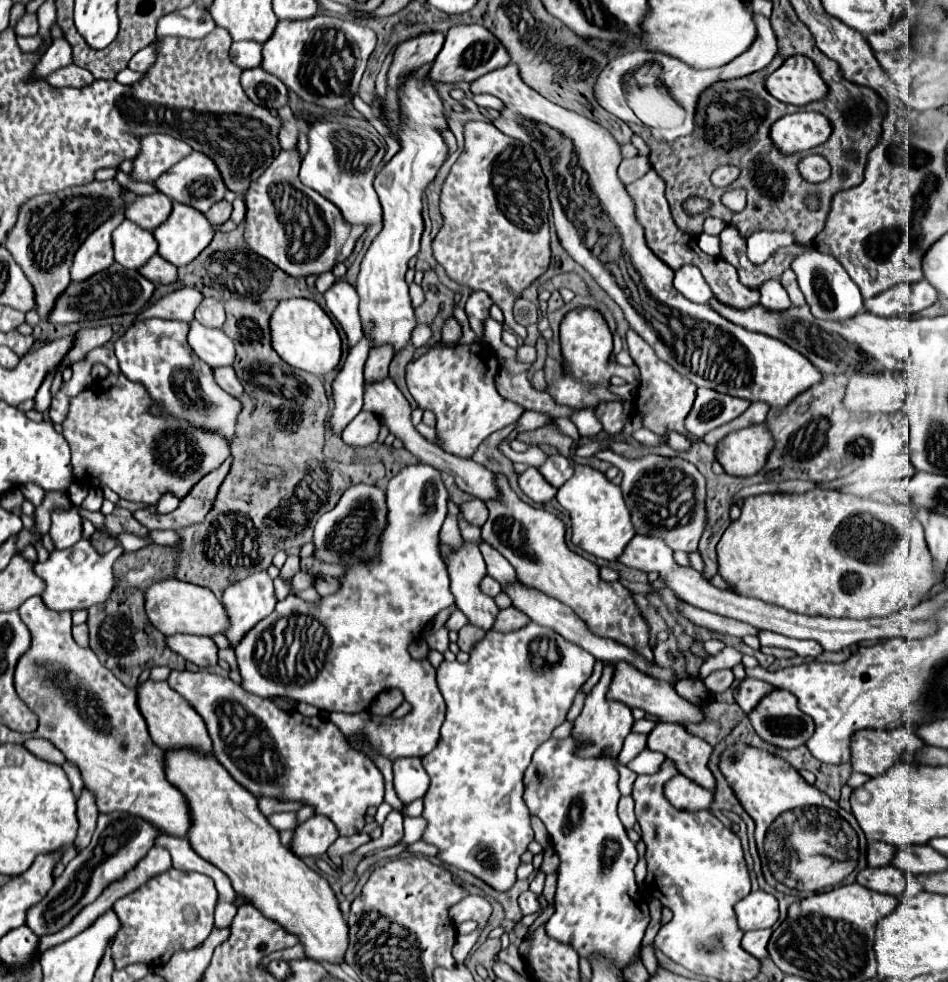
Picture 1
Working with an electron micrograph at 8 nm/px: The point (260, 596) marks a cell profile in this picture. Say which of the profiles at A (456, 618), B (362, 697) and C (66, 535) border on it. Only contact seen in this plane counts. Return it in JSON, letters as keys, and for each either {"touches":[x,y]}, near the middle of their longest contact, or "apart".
{"A":"apart","B":{"touches":[256,623]},"C":"apart"}

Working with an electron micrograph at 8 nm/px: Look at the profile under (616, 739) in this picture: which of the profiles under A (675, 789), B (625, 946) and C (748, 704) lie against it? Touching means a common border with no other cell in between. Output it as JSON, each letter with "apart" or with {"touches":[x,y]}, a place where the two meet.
{"A":"apart","B":{"touches":[584,746]},"C":"apart"}

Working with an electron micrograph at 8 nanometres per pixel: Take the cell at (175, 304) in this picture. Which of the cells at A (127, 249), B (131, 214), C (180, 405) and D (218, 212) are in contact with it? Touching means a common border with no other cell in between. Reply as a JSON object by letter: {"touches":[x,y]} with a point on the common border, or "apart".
{"A":"apart","B":"apart","C":{"touches":[162,318]},"D":"apart"}

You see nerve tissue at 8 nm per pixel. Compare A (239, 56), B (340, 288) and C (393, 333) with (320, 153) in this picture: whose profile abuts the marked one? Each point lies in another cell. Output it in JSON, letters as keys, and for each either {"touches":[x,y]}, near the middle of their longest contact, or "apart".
{"A":"apart","B":"apart","C":{"touches":[377,194]}}

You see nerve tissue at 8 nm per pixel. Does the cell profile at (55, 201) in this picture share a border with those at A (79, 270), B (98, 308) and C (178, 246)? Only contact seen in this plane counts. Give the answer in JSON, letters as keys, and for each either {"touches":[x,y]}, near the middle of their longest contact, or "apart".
{"A":{"touches":[86,238]},"B":{"touches":[56,299]},"C":"apart"}

